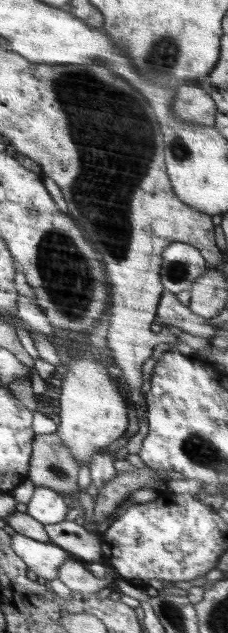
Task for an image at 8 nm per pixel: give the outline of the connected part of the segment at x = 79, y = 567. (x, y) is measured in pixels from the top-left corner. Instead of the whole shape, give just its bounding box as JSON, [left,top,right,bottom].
[57,559,108,594]

